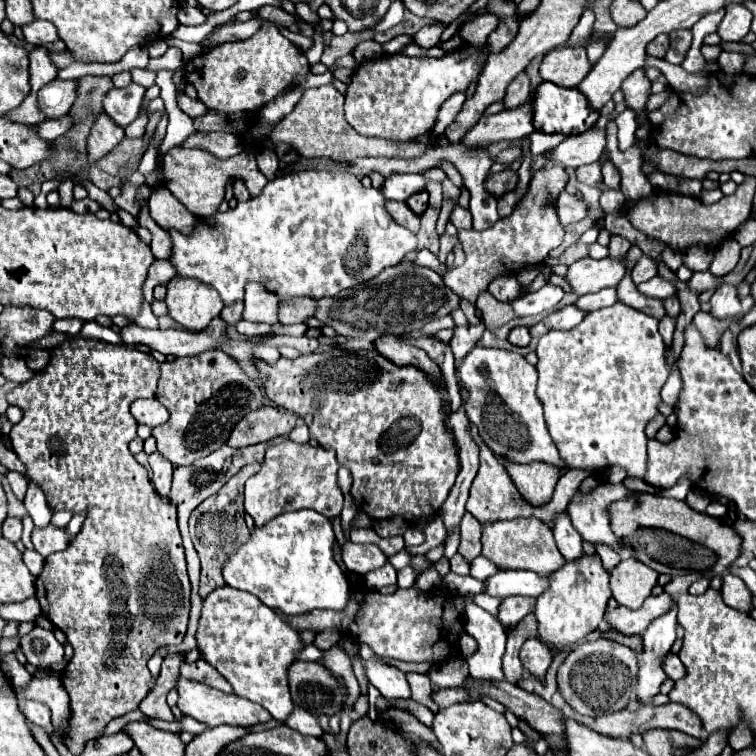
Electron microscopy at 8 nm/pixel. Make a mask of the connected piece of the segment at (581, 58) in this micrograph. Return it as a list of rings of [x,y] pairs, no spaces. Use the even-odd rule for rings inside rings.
[[[586,45],[558,47],[544,55],[540,77],[560,87],[576,87],[590,69],[592,65],[586,57]]]

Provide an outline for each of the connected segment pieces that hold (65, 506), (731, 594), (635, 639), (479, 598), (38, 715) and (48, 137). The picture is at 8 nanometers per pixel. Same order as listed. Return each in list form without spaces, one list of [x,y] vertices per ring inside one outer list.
[[[74,337],[72,341],[64,341],[62,345],[58,345],[52,351],[50,363],[42,371],[38,371],[36,377],[32,377],[30,381],[18,385],[16,389],[12,389],[8,393],[8,403],[10,405],[18,405],[18,407],[24,409],[22,421],[12,425],[10,443],[12,443],[12,449],[18,455],[18,459],[24,463],[30,481],[36,483],[44,491],[46,501],[48,501],[52,511],[70,511],[74,515],[78,515],[78,513],[86,515],[80,533],[70,541],[68,549],[64,549],[62,553],[50,555],[46,559],[46,565],[44,565],[42,573],[36,577],[36,599],[38,599],[38,603],[42,607],[42,615],[48,617],[60,631],[64,631],[68,643],[74,647],[74,657],[66,665],[66,669],[62,671],[62,685],[66,687],[66,691],[70,695],[72,719],[70,719],[70,727],[68,729],[58,731],[62,735],[64,743],[68,745],[68,749],[74,755],[82,753],[84,743],[88,739],[100,737],[102,729],[108,725],[110,719],[122,717],[122,715],[134,711],[134,709],[138,709],[138,705],[142,703],[142,699],[150,691],[148,683],[150,683],[152,675],[150,675],[150,671],[146,667],[148,659],[160,647],[180,643],[184,633],[186,633],[186,625],[188,625],[190,581],[188,581],[188,573],[186,573],[184,547],[182,547],[180,529],[178,529],[178,521],[176,521],[176,505],[172,505],[172,501],[168,497],[160,497],[160,493],[156,493],[156,489],[152,489],[152,483],[148,479],[148,471],[134,459],[134,455],[128,449],[128,443],[136,437],[136,425],[138,425],[136,419],[130,415],[130,403],[134,399],[138,399],[138,397],[152,397],[154,395],[152,389],[156,389],[158,375],[160,375],[158,361],[150,353],[142,353],[142,351],[138,351],[134,347],[126,347],[126,345],[112,345],[112,343],[104,343],[104,341],[84,341],[80,337]]]
[[[732,573],[722,575],[722,599],[728,607],[734,607],[738,611],[750,611],[752,609],[752,593],[744,585],[744,581]]]
[[[596,631],[596,637],[604,637],[604,639],[612,639],[612,641],[618,641],[618,643],[622,643],[622,645],[626,645],[626,647],[630,647],[638,657],[640,657],[640,653],[644,653],[644,643],[642,643],[642,637],[640,635],[622,635],[622,633],[616,633],[616,631],[612,631],[612,633],[600,633],[600,631]]]
[[[476,595],[476,597],[474,597],[474,603],[476,603],[478,607],[482,607],[482,609],[486,609],[486,611],[492,613],[492,615],[496,615],[496,609],[498,609],[500,601],[502,601],[502,599],[496,599],[496,597],[490,597],[490,595]]]
[[[22,701],[20,703],[20,711],[26,715],[26,719],[30,719],[32,723],[44,727],[46,731],[52,729],[50,709],[44,703],[38,703],[38,701]]]
[[[60,117],[60,119],[50,119],[50,121],[42,121],[40,125],[36,125],[36,133],[40,133],[40,137],[44,137],[44,141],[54,141],[60,135],[64,135],[70,129],[70,117]]]

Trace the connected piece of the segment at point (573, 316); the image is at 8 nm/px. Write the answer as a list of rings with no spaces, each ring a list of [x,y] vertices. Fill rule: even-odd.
[[[568,305],[568,307],[560,309],[560,311],[554,311],[554,313],[546,315],[540,323],[530,327],[530,335],[532,337],[542,337],[544,333],[548,333],[552,329],[572,329],[584,319],[584,315],[586,315],[584,311],[576,309],[574,305]]]

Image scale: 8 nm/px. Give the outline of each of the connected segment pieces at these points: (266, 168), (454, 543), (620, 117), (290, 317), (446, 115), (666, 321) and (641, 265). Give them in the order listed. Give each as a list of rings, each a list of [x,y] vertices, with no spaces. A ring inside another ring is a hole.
[[[262,151],[258,157],[258,169],[266,175],[266,179],[274,179],[276,171],[280,169],[280,159],[272,151]]]
[[[459,526],[454,530],[454,533],[447,537],[445,549],[444,549],[444,557],[447,559],[451,559],[454,555],[456,555],[458,550],[458,545],[460,542],[460,532]]]
[[[630,109],[622,111],[622,113],[616,115],[614,121],[618,123],[618,131],[622,133],[622,151],[624,151],[634,143],[634,133],[636,133],[636,127],[638,127],[634,111],[630,111]]]
[[[296,297],[292,301],[278,303],[278,321],[280,323],[304,323],[308,317],[314,315],[316,301],[310,297]]]
[[[456,93],[456,95],[452,95],[446,103],[444,103],[444,107],[440,109],[440,115],[438,115],[438,123],[436,123],[436,129],[434,129],[434,137],[422,137],[420,141],[422,143],[428,143],[428,141],[434,141],[438,135],[442,135],[444,133],[444,129],[456,119],[456,115],[460,113],[460,109],[462,109],[462,93]]]
[[[668,315],[660,321],[660,335],[662,335],[664,343],[666,343],[666,349],[670,349],[670,347],[672,347],[674,327],[676,327],[676,323],[674,323],[674,319],[672,319],[672,317],[668,317]]]
[[[642,257],[636,265],[634,265],[634,271],[632,271],[632,279],[634,279],[634,283],[638,285],[638,283],[642,283],[642,281],[646,281],[648,277],[654,277],[658,273],[658,269],[656,269],[656,265],[654,265],[654,261],[650,261],[648,257]]]

